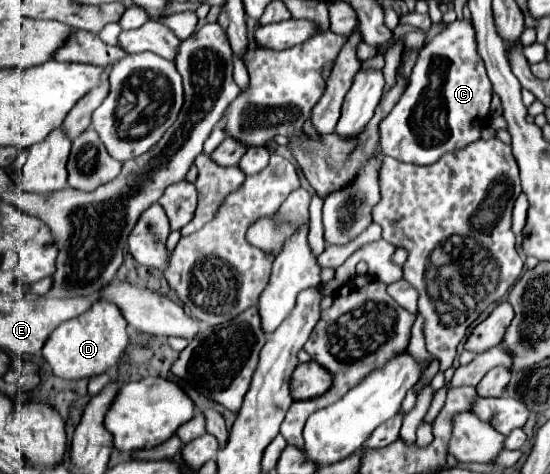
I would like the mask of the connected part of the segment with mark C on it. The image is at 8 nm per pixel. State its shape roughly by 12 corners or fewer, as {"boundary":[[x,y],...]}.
{"boundary":[[470,20],[420,50],[380,150],[434,164],[482,138],[492,84]]}

